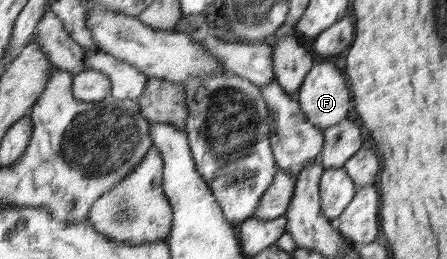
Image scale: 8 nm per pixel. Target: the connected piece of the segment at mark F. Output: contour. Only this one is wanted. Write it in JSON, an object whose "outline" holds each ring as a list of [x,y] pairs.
{"outline":[[[319,62],[311,67],[297,92],[297,99],[307,117],[307,123],[321,130],[341,123],[347,116],[351,104],[347,82],[345,78],[341,78],[341,70],[337,70],[337,66],[331,62]]]}

